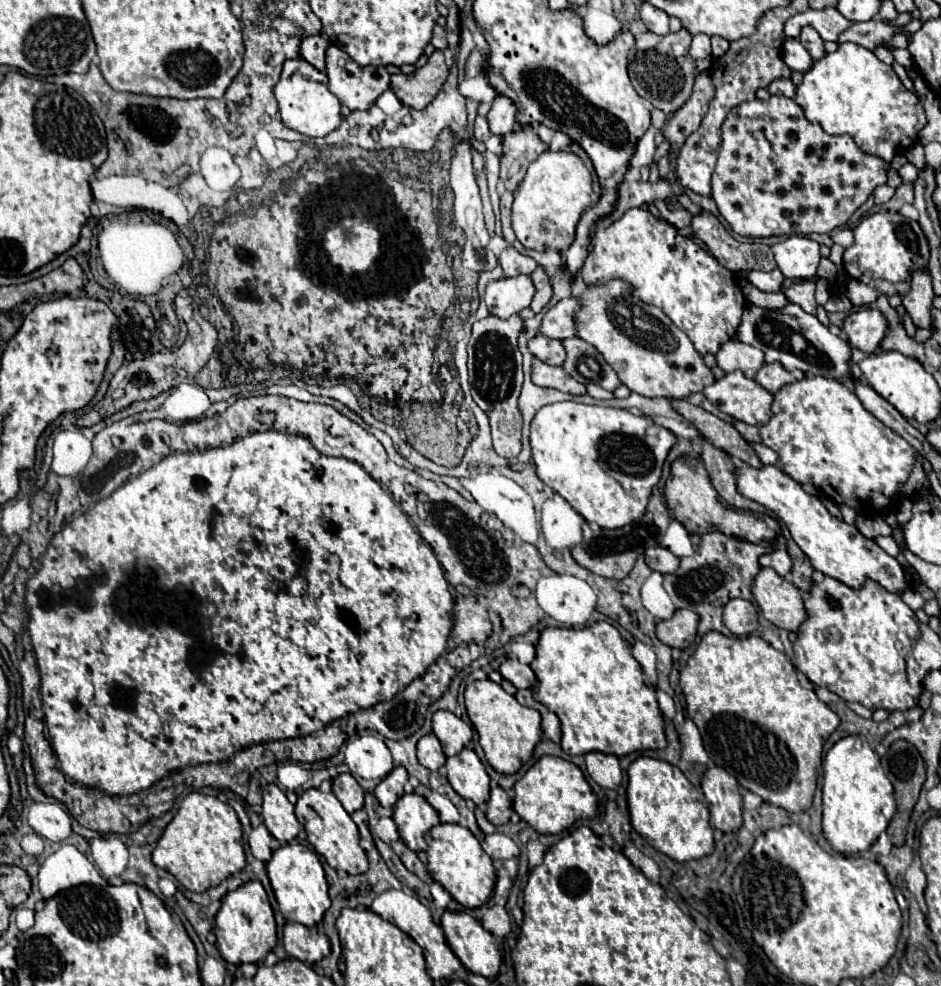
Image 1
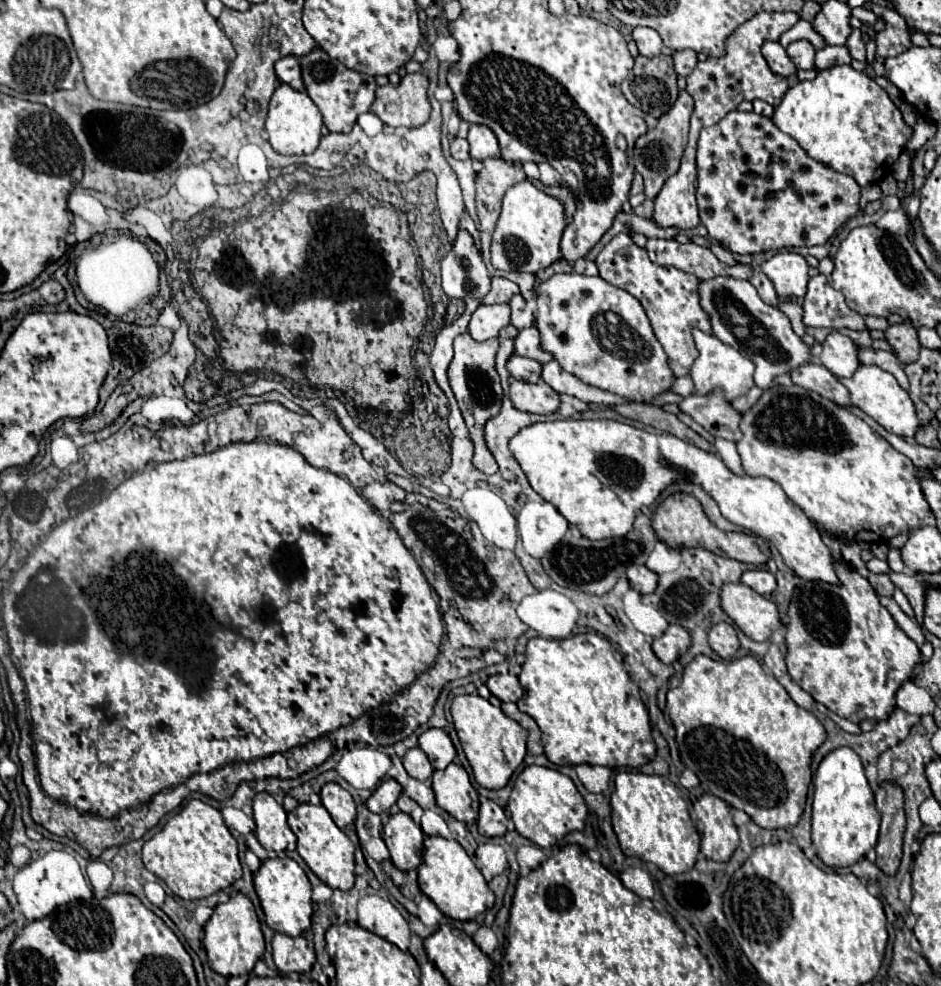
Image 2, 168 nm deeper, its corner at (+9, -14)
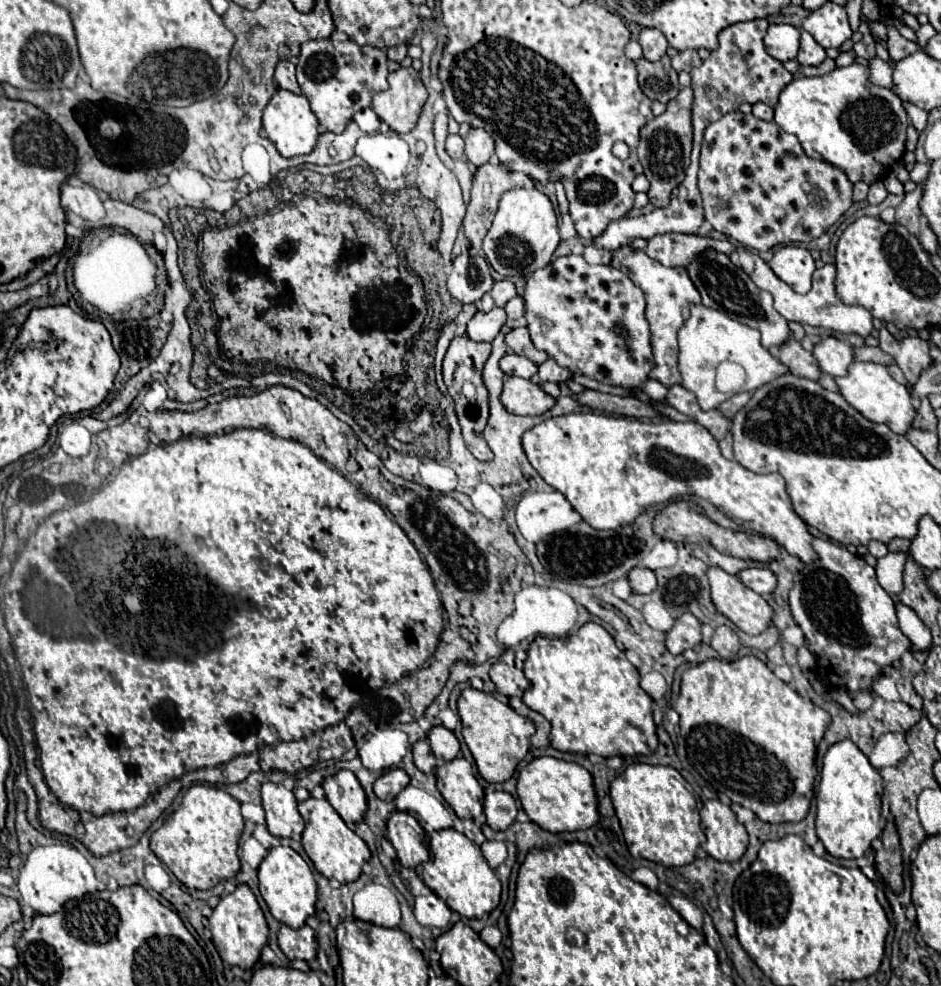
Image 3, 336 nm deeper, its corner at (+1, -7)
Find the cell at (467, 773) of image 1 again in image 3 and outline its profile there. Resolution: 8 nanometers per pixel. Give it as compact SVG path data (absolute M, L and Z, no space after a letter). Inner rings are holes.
M465 758L445 762L435 770L437 790L459 818L479 818L483 814L483 788Z

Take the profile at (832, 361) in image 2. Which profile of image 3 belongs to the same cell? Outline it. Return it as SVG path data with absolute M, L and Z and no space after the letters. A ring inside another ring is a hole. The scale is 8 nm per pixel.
M825 336L821 338L815 348L813 348L813 358L817 360L819 368L823 374L829 374L833 378L845 376L845 368L849 368L849 364L853 362L851 356L851 346L833 338L833 336Z

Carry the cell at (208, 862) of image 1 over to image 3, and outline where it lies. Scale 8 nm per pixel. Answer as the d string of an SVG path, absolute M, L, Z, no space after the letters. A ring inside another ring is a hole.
M195 784L183 794L179 808L151 836L155 856L183 882L187 888L209 890L221 880L233 878L241 864L237 842L243 832L243 816L239 802L225 790L209 784Z

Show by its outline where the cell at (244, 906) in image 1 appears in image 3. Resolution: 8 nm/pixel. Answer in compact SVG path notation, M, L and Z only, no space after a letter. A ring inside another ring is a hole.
M247 884L237 886L233 894L221 896L217 908L213 908L213 914L209 916L209 926L213 934L213 944L217 946L223 962L227 962L229 966L239 966L243 970L255 966L255 962L259 960L261 948L267 944L269 930L267 930L263 910L259 908L257 898Z

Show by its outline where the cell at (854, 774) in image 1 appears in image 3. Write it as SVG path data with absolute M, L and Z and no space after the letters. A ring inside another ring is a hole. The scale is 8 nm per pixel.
M849 740L833 744L825 758L817 792L817 836L835 858L861 858L871 842L881 836L881 794L883 778L869 764L867 756Z

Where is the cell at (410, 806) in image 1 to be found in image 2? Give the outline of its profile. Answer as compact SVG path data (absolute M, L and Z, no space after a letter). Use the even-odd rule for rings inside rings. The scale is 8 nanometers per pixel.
M395 813L383 827L383 841L397 869L409 871L421 863L423 831L407 813Z

